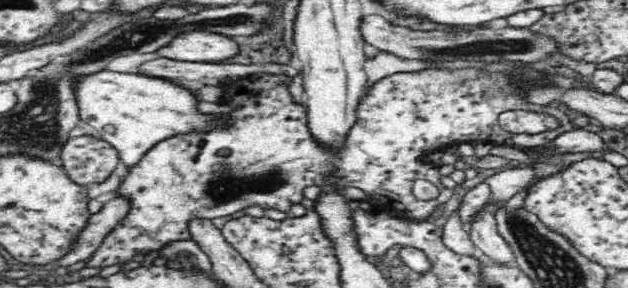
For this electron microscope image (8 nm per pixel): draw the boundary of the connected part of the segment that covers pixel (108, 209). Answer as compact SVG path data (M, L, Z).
M116 194L114 198L103 204L98 213L92 214L86 228L80 234L80 240L72 246L72 252L60 258L57 264L63 269L93 256L94 252L100 248L100 244L104 242L104 238L128 216L131 210L130 197Z

